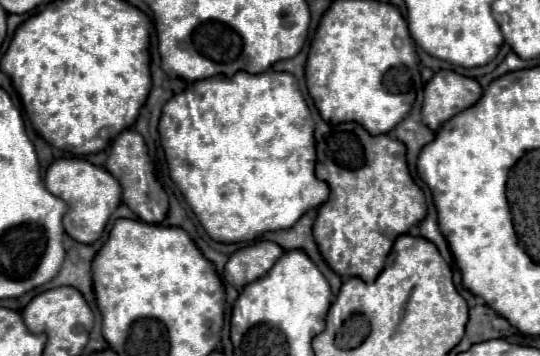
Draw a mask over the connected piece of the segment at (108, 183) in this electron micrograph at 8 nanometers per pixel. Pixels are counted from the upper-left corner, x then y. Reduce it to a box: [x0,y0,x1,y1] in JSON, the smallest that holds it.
[46,158,122,244]

